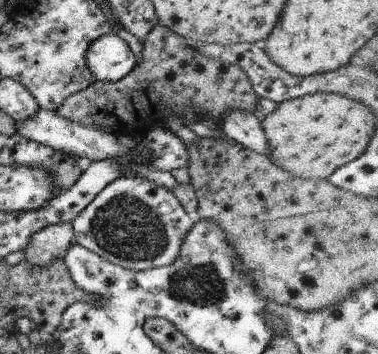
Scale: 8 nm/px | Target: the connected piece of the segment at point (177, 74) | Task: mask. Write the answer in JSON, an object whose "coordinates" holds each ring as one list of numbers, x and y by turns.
{"coordinates":[[157,24,142,39,139,60,125,77,116,82,96,80,83,91,71,94,64,99,64,102,55,110,55,115,86,128,98,127,98,130,107,129,115,135,121,132,133,136,139,133,142,135,142,132,149,128,162,128,170,131,166,125,165,108,171,110,183,126,200,122,202,121,200,118,216,120,218,124,220,119,231,110,254,113,258,98,246,75,237,66,222,64,214,59,205,59,186,45,185,41,184,38,171,33,166,27]]}

